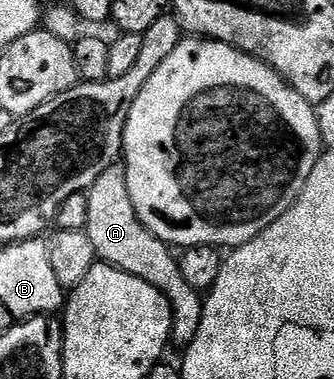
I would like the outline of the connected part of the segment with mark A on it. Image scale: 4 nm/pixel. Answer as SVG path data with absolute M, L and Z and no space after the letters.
M114 163L87 190L88 218L85 232L92 241L95 257L105 265L126 271L156 288L170 302L172 328L171 345L176 348L191 347L200 326L203 299L201 293L191 288L178 268L167 243L155 236L136 216L135 206L128 194L126 169Z

